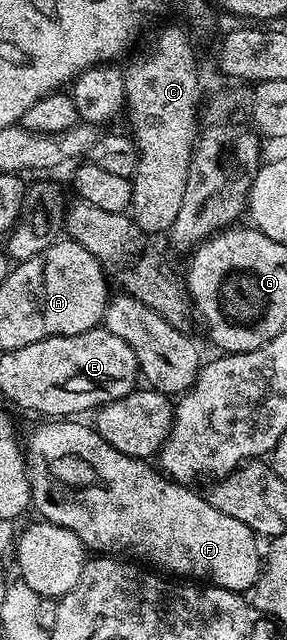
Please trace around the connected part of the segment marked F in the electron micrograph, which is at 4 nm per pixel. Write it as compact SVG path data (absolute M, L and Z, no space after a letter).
M40 420L37 422L40 423L29 432L28 439L26 437L23 439L22 449L24 452L24 466L28 469L28 483L32 489L31 505L34 510L36 506L37 512L40 513L37 515L43 521L53 522L56 526L61 526L70 532L74 532L74 536L78 536L80 543L89 551L99 552L104 556L127 556L132 560L145 558L149 562L145 563L157 571L167 572L169 575L179 576L184 580L199 580L209 586L217 586L227 590L248 592L255 587L262 569L262 546L260 550L259 544L256 543L259 542L257 534L250 528L246 528L246 524L242 524L242 520L234 520L234 516L226 516L226 512L218 512L218 508L210 505L203 493L195 494L192 491L195 489L189 488L185 483L176 482L169 478L167 474L157 469L151 461L126 456L126 452L118 452L118 448L106 444L106 440L91 425L83 426L80 420Z

